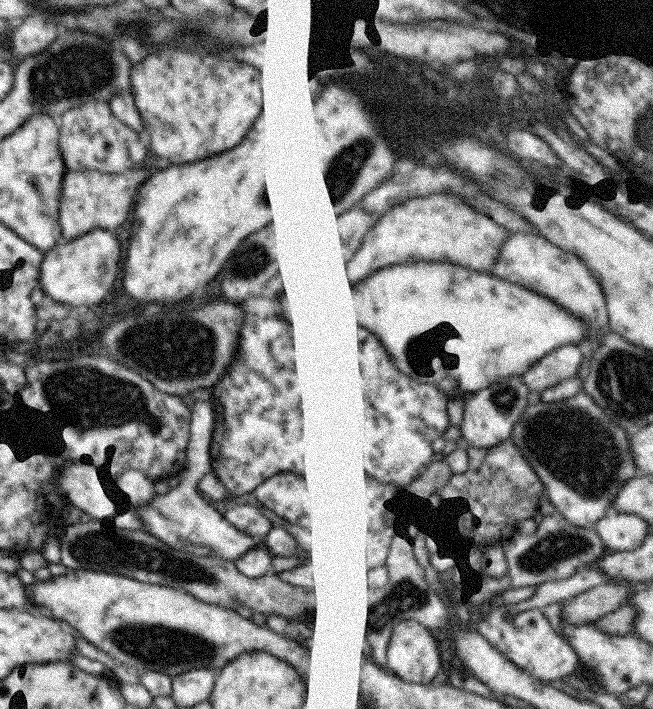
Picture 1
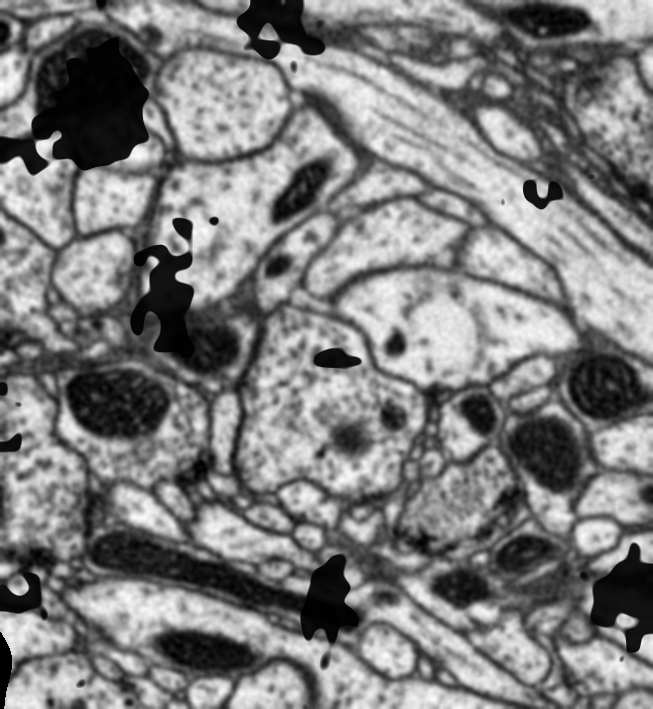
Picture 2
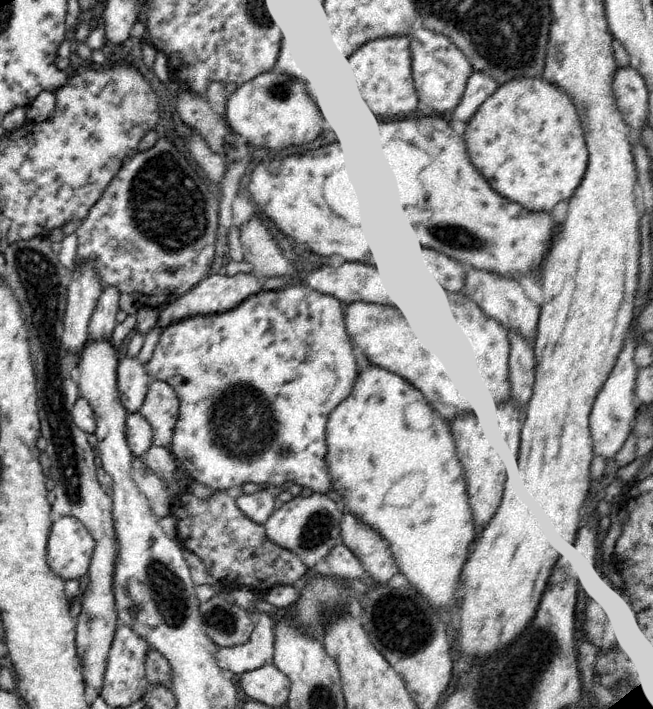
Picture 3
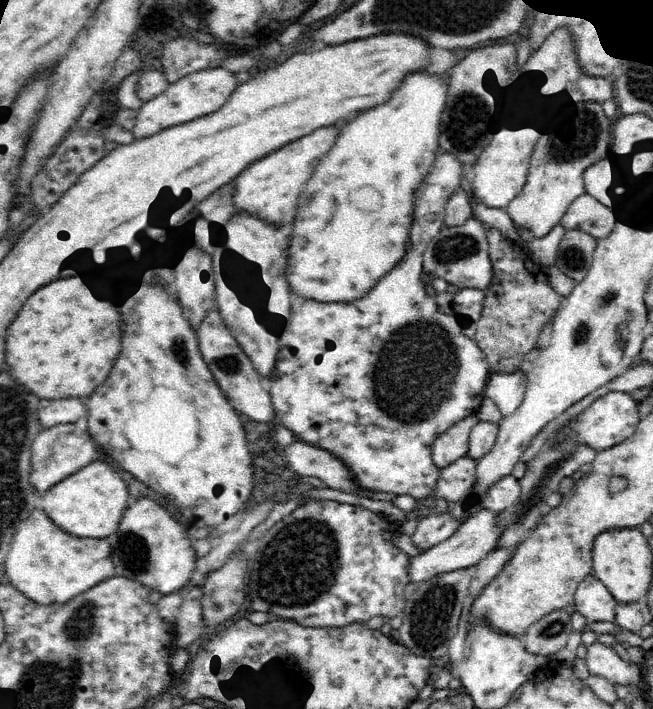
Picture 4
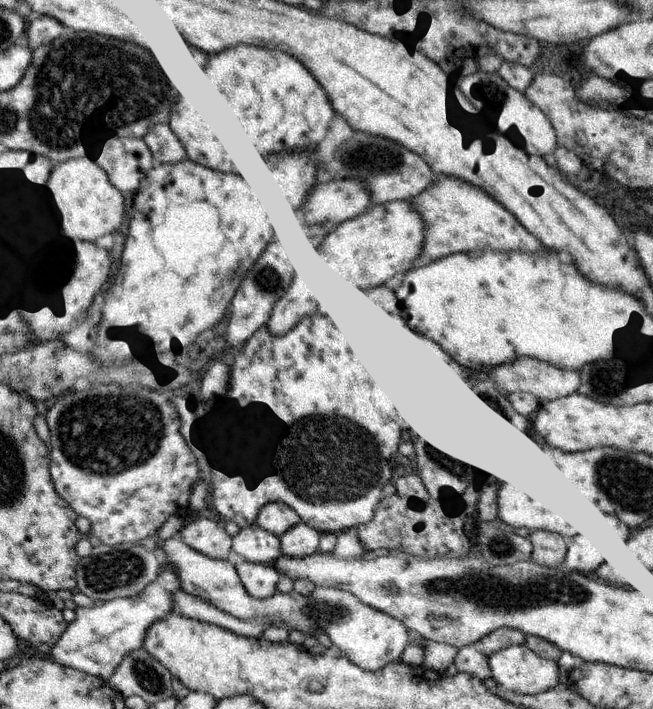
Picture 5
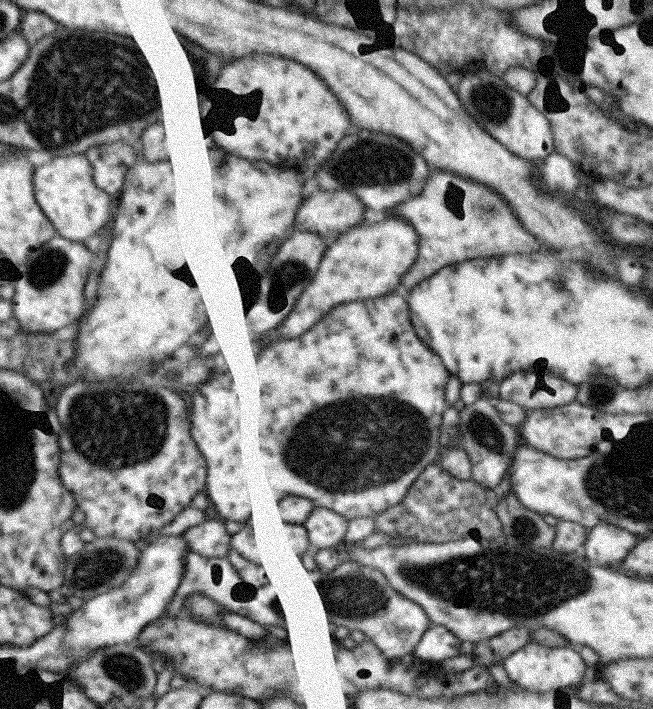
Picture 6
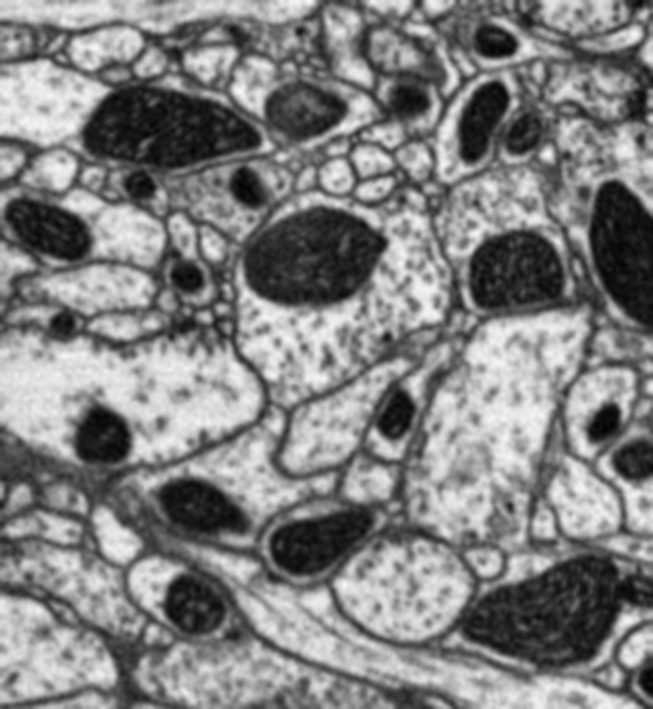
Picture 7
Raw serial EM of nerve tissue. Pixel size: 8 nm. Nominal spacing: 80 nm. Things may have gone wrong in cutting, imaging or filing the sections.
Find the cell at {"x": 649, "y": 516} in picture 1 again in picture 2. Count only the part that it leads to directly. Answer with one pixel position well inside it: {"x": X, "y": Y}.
{"x": 632, "y": 500}

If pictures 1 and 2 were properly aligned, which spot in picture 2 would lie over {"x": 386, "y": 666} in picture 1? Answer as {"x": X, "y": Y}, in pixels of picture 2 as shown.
{"x": 363, "y": 666}

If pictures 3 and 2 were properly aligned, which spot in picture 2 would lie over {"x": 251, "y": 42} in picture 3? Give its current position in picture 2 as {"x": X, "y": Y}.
{"x": 13, "y": 256}

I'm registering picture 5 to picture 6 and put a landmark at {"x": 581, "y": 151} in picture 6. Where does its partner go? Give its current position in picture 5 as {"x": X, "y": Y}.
{"x": 582, "y": 146}

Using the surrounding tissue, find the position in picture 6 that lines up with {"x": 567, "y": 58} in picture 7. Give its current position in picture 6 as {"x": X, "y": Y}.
{"x": 38, "y": 647}

